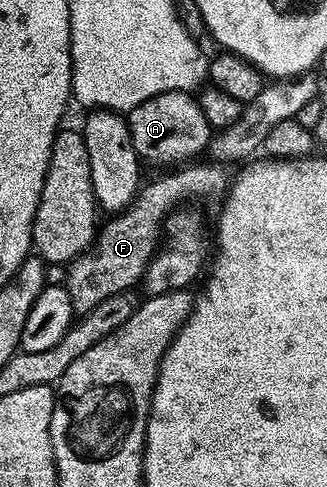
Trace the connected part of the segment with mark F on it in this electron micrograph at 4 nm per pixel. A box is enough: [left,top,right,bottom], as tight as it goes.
[65,164,229,316]

